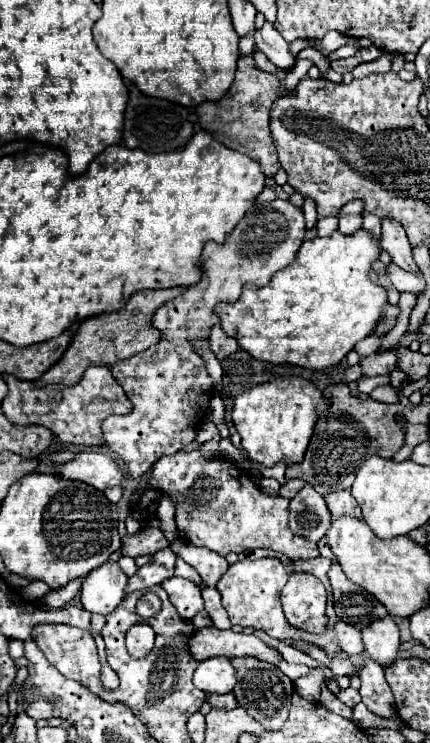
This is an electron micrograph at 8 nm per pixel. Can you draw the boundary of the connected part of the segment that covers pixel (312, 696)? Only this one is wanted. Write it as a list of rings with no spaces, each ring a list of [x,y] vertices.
[[[311,668],[311,672],[309,672],[307,676],[295,680],[295,690],[297,690],[297,694],[303,696],[305,700],[319,702],[323,682],[325,682],[325,672],[323,672],[323,668]]]

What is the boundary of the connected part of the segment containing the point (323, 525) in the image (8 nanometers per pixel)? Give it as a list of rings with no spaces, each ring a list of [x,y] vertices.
[[[305,484],[289,506],[289,528],[305,540],[319,542],[331,524],[331,512],[325,498]]]

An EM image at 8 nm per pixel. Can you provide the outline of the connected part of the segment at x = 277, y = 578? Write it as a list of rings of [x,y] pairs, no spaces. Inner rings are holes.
[[[317,556],[313,560],[297,560],[292,562],[289,568],[285,568],[277,558],[257,558],[257,560],[239,560],[235,564],[229,566],[229,570],[221,576],[217,588],[223,596],[223,606],[229,614],[229,620],[231,624],[239,624],[239,626],[251,626],[255,630],[263,630],[267,632],[269,636],[273,638],[295,638],[295,640],[305,640],[305,642],[313,642],[313,644],[319,644],[323,648],[327,648],[327,654],[329,658],[337,656],[339,645],[335,643],[335,640],[331,640],[334,625],[339,621],[335,614],[332,587],[327,578],[327,572],[331,568],[331,560],[323,556]],[[291,572],[308,572],[319,578],[327,590],[327,604],[326,613],[328,617],[328,625],[326,632],[323,634],[314,634],[313,632],[307,632],[307,630],[297,630],[295,626],[291,626],[287,622],[287,618],[283,616],[283,609],[281,600],[279,600],[279,594],[289,578]]]

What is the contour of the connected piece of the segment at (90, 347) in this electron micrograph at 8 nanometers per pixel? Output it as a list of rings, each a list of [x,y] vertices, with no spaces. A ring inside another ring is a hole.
[[[175,286],[175,288],[169,288],[169,290],[141,290],[141,292],[131,294],[125,308],[121,308],[117,312],[103,312],[99,316],[91,316],[91,318],[83,320],[77,334],[75,334],[75,338],[73,338],[73,342],[71,342],[71,346],[67,348],[67,352],[63,354],[59,364],[49,368],[35,382],[35,386],[75,384],[83,376],[85,368],[91,366],[91,364],[111,366],[117,360],[125,360],[125,358],[129,358],[137,352],[147,350],[153,344],[157,344],[161,340],[161,332],[155,330],[155,326],[151,326],[151,318],[155,314],[155,310],[159,306],[163,306],[165,302],[181,296],[185,290],[187,290],[185,286]]]

